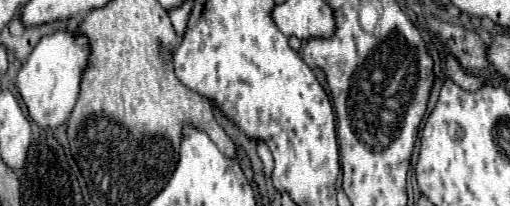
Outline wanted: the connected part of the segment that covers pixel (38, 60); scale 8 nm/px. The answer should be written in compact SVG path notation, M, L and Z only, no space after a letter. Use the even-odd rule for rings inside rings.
M67 30L43 36L29 54L27 62L17 74L17 90L27 106L31 120L35 120L39 128L59 128L69 118L79 96L81 70L85 68L87 54L89 44L85 42L85 38Z

